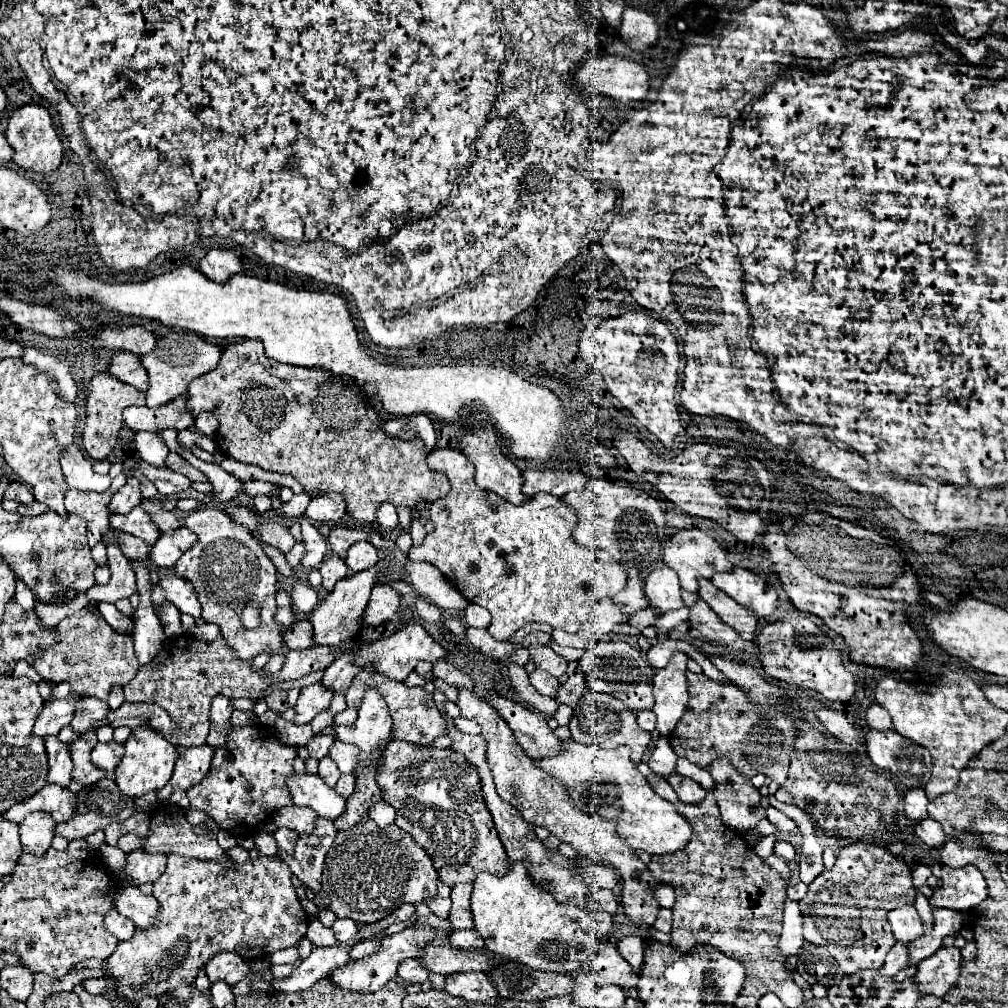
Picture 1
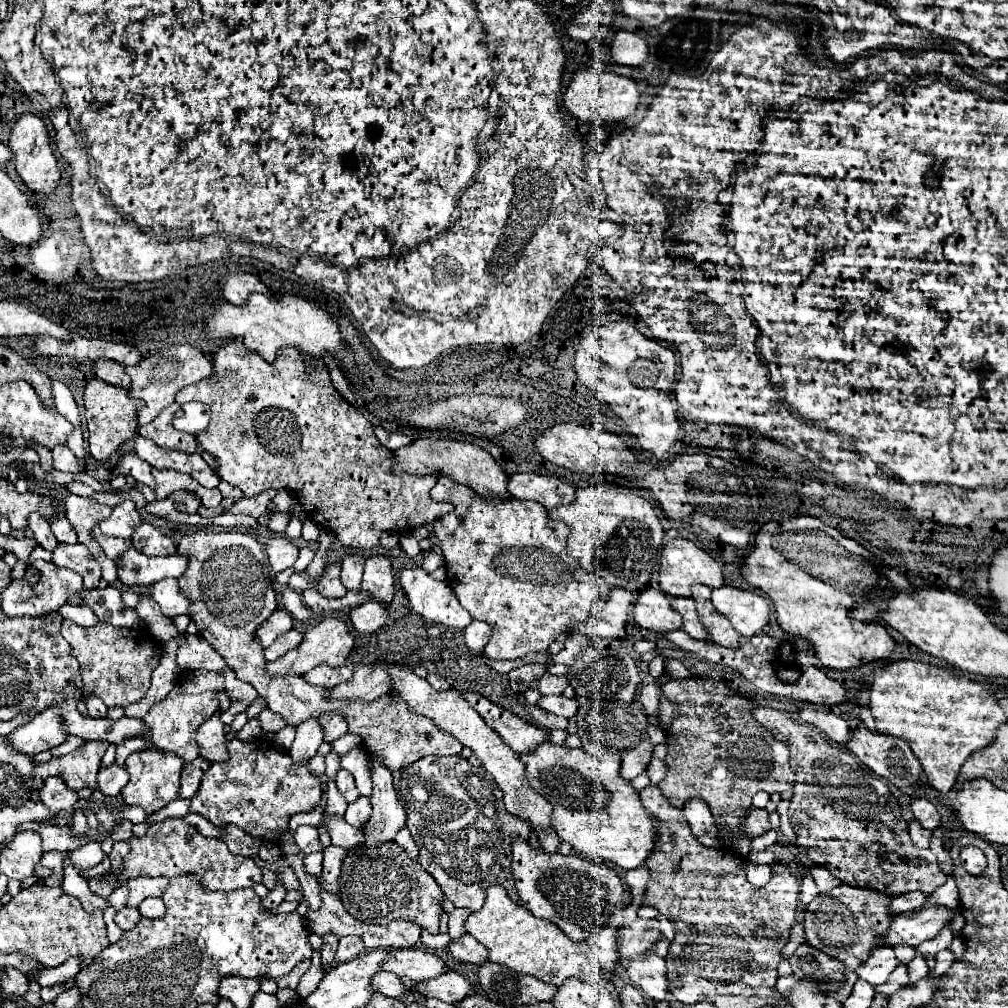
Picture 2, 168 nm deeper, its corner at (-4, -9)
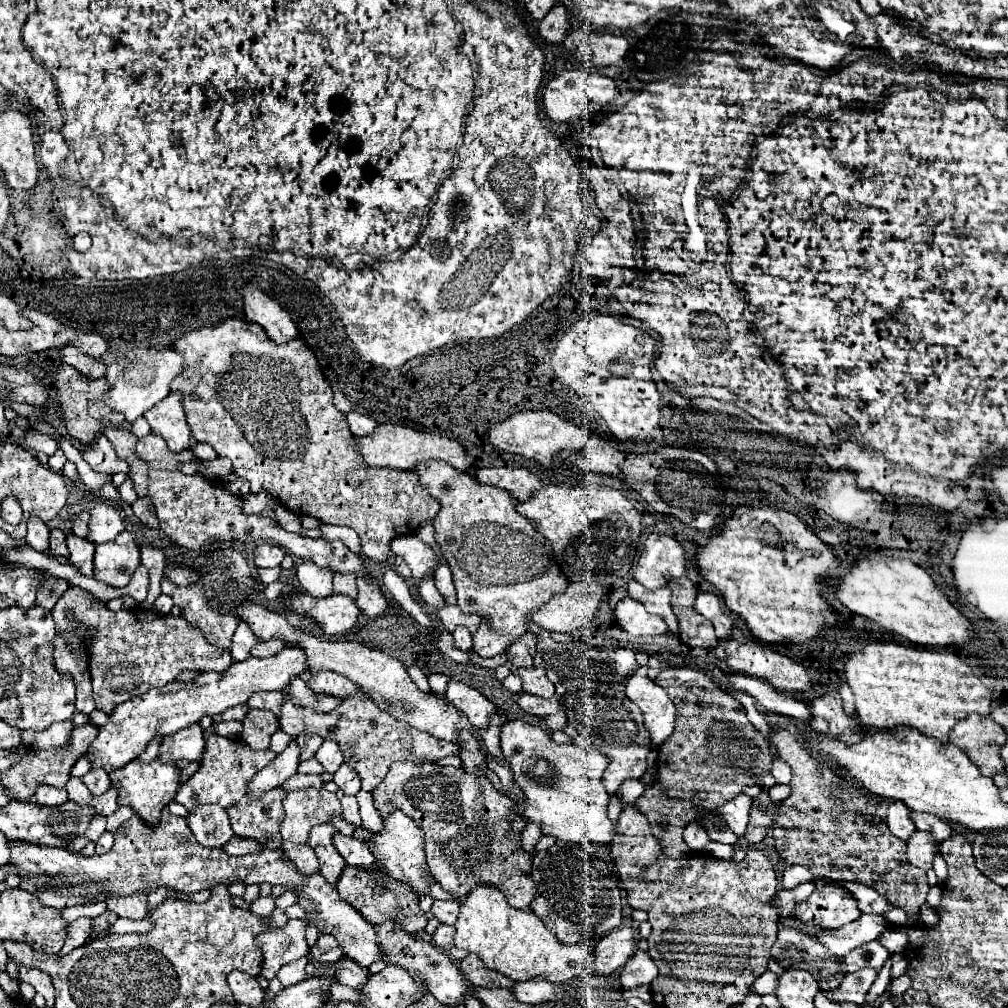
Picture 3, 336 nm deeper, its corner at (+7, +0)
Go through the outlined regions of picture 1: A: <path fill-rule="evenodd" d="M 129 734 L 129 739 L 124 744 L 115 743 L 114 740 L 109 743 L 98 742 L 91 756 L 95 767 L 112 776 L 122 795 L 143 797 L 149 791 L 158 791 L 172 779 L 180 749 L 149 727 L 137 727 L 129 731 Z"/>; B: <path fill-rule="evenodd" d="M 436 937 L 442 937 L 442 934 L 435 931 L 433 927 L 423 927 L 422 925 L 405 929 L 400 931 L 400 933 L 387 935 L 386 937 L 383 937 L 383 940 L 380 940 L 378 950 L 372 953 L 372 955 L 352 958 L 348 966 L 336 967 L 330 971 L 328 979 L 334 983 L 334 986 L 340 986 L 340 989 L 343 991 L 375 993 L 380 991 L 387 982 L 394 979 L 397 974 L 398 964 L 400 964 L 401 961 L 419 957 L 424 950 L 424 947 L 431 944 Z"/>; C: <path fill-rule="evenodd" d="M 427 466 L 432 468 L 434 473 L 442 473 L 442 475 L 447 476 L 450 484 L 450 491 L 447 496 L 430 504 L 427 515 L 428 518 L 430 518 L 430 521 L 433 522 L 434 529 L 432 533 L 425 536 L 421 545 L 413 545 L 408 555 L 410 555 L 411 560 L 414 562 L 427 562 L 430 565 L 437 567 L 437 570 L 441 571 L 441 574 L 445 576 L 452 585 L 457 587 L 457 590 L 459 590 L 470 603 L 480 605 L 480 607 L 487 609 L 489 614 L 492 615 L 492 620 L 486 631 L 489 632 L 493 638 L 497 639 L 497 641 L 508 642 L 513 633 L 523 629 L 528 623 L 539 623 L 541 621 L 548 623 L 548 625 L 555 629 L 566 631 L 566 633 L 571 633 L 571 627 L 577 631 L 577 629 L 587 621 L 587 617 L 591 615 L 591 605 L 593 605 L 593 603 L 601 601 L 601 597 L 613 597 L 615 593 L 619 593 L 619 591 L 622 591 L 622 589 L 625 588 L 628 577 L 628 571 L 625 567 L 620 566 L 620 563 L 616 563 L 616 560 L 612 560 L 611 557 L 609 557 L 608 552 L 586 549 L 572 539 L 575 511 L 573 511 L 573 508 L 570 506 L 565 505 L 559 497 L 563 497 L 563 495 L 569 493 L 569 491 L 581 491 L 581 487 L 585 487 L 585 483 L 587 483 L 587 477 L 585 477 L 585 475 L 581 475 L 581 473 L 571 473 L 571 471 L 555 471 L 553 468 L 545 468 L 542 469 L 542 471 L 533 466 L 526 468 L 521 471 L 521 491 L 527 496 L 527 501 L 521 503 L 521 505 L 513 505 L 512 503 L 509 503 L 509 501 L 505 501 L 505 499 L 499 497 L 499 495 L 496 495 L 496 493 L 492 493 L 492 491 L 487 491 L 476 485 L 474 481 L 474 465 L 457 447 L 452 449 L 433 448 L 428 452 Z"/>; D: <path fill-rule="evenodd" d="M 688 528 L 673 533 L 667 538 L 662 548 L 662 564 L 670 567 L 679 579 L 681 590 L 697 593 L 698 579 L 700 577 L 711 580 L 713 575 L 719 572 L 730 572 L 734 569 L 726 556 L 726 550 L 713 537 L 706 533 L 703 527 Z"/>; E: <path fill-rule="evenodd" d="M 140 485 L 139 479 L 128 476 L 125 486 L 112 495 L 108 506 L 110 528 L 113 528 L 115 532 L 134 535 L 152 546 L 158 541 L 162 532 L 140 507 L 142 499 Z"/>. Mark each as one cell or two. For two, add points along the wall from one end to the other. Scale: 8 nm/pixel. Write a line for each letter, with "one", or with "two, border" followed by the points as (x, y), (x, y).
A: two, border (124, 744), (124, 752), (115, 769), (110, 774)
B: one
C: two, border (558, 497), (553, 494), (536, 493), (527, 498)
D: one
E: two, border (139, 505), (135, 505), (124, 514), (110, 514)

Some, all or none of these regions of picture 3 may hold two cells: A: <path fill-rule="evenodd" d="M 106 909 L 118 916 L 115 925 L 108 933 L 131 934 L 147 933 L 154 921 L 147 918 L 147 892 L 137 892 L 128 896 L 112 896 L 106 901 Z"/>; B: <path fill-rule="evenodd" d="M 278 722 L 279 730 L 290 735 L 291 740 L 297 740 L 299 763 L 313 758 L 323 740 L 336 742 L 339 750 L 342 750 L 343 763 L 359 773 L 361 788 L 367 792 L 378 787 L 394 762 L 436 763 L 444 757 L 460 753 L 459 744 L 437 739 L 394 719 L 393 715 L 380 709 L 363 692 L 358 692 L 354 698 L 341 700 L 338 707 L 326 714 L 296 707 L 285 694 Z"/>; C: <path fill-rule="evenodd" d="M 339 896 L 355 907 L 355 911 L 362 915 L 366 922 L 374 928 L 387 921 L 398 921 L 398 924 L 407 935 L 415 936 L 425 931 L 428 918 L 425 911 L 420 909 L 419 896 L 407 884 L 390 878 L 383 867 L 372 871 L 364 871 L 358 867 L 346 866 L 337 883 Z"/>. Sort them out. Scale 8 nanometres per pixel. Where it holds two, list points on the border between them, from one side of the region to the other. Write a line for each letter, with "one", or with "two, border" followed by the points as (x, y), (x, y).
A: two, border (118, 918), (132, 919), (146, 918)
B: two, border (296, 739), (303, 733), (316, 735), (322, 740)
C: one

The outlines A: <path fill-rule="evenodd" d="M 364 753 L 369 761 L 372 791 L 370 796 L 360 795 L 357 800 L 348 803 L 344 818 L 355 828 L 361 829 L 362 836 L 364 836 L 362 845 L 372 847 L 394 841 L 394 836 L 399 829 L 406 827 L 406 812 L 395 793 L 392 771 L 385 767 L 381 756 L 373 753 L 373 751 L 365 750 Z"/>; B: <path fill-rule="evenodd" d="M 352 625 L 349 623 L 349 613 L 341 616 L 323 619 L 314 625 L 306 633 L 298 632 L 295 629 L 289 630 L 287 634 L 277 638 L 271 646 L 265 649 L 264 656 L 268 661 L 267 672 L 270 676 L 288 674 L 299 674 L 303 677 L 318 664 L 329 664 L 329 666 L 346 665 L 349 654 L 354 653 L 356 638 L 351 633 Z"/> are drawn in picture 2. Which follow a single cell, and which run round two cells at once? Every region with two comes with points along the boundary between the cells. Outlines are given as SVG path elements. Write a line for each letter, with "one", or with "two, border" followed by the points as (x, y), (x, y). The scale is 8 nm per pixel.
A: two, border (368, 796), (371, 810), (361, 829)
B: two, border (304, 633), (302, 640), (294, 648), (268, 662)

